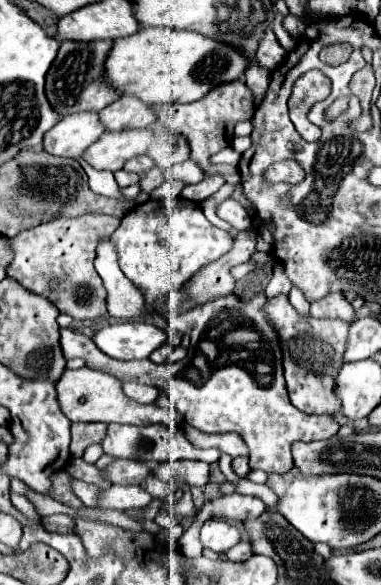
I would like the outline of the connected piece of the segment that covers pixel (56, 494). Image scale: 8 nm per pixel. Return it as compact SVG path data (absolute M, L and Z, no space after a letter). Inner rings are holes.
M67 471L53 473L53 499L69 505L69 507L81 507L81 499L71 489L73 477Z

